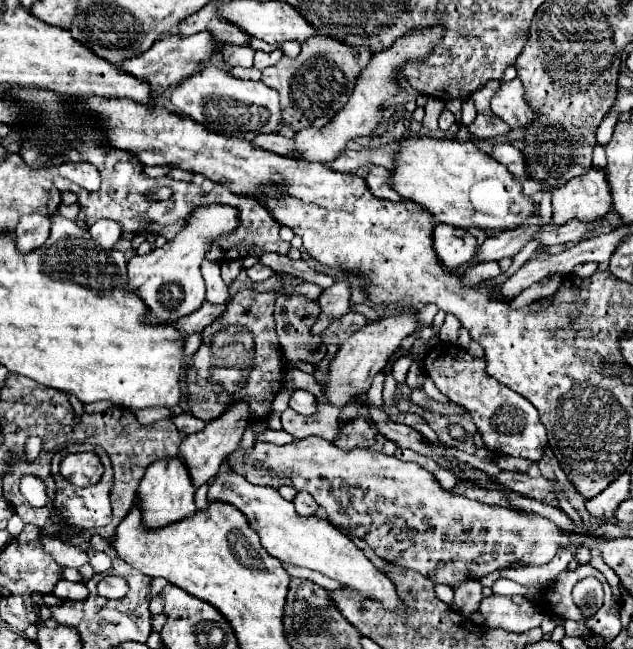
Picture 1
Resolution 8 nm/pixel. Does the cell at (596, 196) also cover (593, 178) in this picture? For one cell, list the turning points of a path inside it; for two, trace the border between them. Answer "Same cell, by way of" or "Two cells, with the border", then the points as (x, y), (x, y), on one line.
Same cell, by way of (598, 196), (601, 186)

